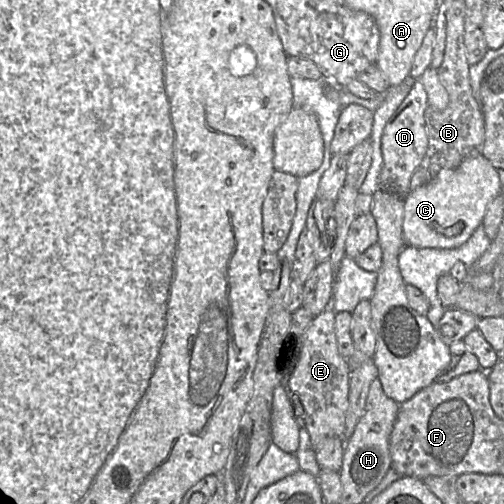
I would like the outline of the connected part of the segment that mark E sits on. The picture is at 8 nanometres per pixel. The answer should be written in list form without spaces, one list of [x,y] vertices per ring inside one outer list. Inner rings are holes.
[[[328,308],[313,318],[302,337],[299,357],[292,365],[288,387],[296,393],[304,408],[304,426],[315,449],[325,438],[344,439],[349,406],[350,374],[348,362],[339,351],[335,335],[336,312]]]

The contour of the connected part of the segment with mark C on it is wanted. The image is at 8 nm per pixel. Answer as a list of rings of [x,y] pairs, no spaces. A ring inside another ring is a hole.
[[[482,155],[465,159],[457,168],[442,169],[429,183],[405,196],[403,238],[416,248],[454,249],[483,224],[489,203],[502,192],[498,170]]]

